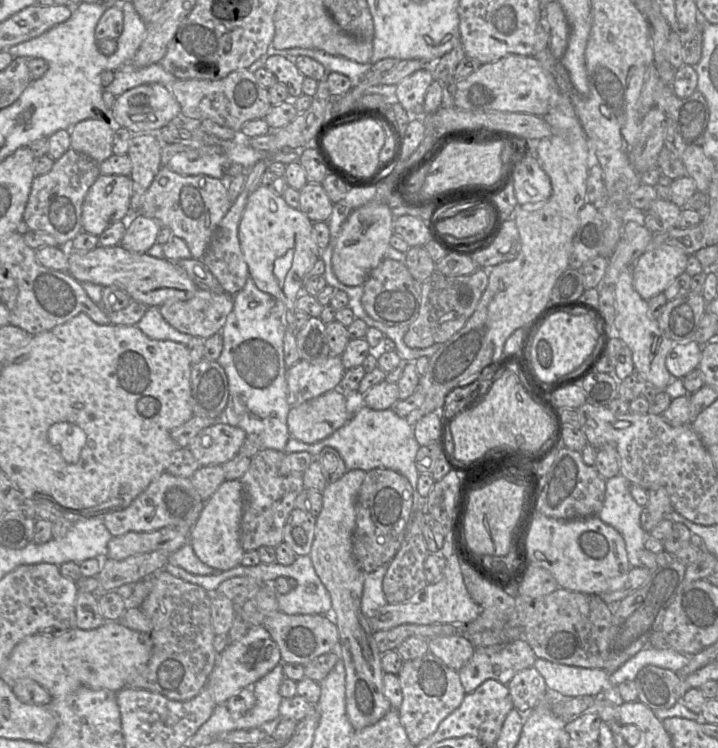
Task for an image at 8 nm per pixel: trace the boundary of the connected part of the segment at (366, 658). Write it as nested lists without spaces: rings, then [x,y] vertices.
[[[360,469],[349,470],[340,479],[325,487],[322,492],[323,505],[320,514],[316,517],[315,536],[309,553],[316,574],[331,596],[331,616],[337,625],[340,639],[340,648],[337,648],[337,651],[346,670],[346,714],[354,730],[375,724],[392,709],[389,700],[383,693],[382,653],[378,650],[373,637],[374,632],[361,609],[366,574],[358,567],[352,552],[352,535],[356,524],[355,503],[365,475],[366,472]]]

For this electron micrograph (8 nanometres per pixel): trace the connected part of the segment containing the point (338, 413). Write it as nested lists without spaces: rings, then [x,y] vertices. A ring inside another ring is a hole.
[[[339,389],[291,407],[287,416],[290,437],[307,444],[317,443],[348,423],[353,401]]]

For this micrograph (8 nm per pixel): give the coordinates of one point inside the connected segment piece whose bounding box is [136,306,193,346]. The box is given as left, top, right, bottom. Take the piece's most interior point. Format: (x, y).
(152, 324)

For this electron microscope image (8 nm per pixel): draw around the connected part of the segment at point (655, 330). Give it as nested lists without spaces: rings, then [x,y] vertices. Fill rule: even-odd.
[[[632,267],[621,272],[615,285],[615,333],[613,338],[620,338],[632,352],[634,371],[640,374],[648,384],[665,389],[676,379],[666,368],[667,354],[674,346],[674,342],[667,338],[658,326],[657,320],[651,316],[646,300],[635,291],[632,281]]]

